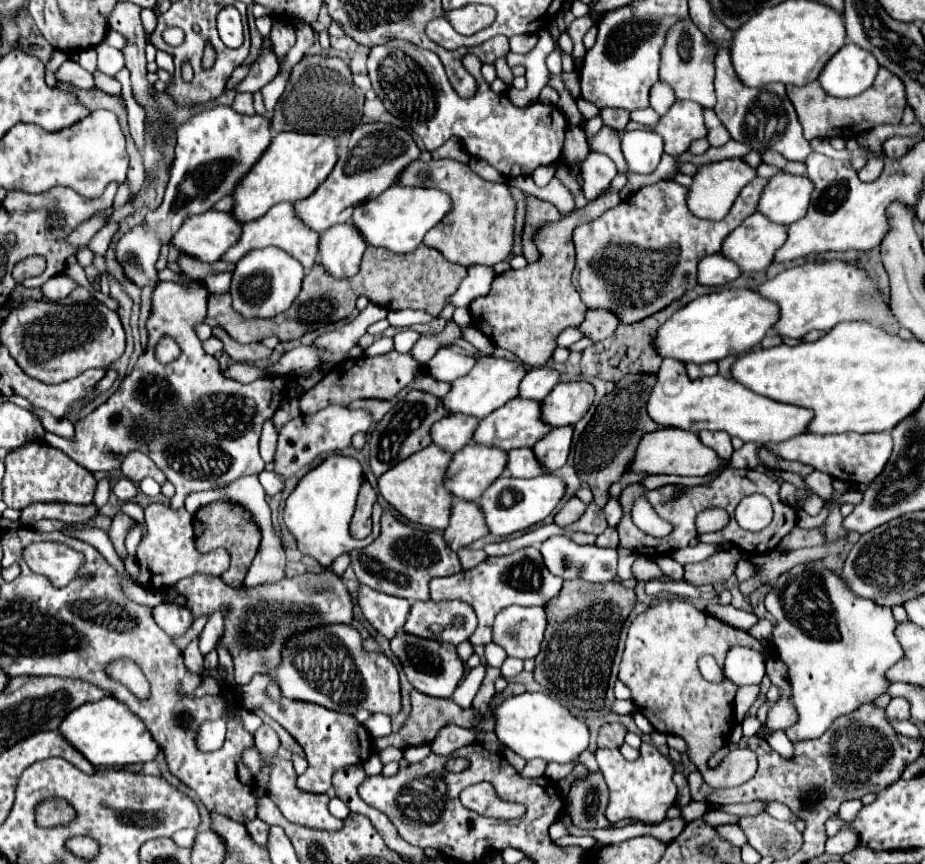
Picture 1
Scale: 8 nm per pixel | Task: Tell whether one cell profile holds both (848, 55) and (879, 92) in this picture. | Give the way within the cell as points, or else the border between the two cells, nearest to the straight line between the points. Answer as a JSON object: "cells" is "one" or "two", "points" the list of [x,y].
{"cells":"two","points":[[816,81],[819,81],[821,88],[827,94],[839,98],[850,98],[862,94],[873,85],[880,67]]}

